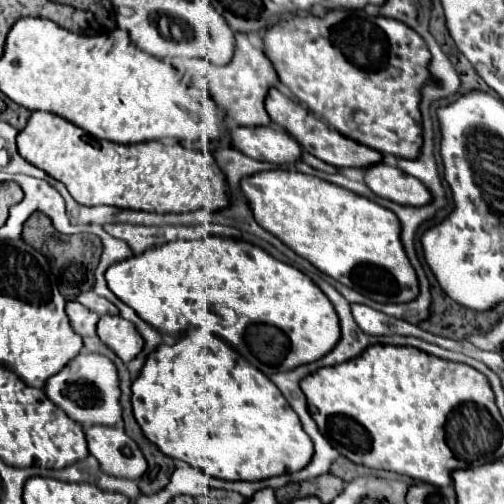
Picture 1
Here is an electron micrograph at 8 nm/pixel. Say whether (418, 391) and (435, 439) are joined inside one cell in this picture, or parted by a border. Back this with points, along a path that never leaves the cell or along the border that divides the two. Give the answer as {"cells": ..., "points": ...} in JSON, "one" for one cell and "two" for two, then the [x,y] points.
{"cells":"one","points":[[425,411],[438,436]]}

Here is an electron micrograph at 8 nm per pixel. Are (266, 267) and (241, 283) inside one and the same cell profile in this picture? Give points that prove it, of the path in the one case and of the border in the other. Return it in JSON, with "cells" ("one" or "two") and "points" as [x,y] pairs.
{"cells":"one","points":[[243,287]]}

